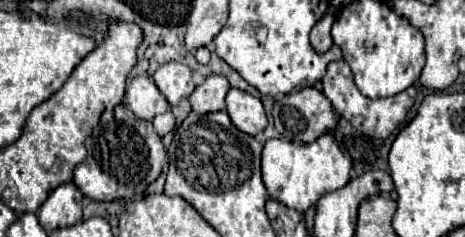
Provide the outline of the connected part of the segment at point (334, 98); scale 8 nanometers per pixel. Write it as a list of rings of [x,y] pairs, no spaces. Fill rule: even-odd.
[[[345,60],[339,62],[331,62],[327,66],[327,74],[323,76],[323,94],[333,102],[335,110],[339,112],[339,116],[343,116],[351,126],[355,126],[357,130],[361,130],[363,134],[371,136],[371,138],[387,138],[395,132],[395,128],[405,120],[407,110],[413,106],[415,96],[417,96],[417,88],[411,86],[395,96],[389,98],[379,98],[379,100],[371,100],[367,96],[363,96],[353,80],[351,68]]]

